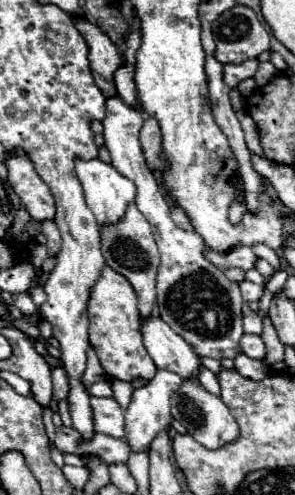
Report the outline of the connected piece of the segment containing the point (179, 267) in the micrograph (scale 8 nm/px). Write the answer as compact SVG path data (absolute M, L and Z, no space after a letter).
M112 97L106 101L106 117L104 125L104 139L106 147L112 157L112 165L120 175L128 177L138 193L136 193L136 207L152 225L154 241L160 251L160 269L156 277L156 295L160 317L176 331L200 357L214 357L214 359L234 359L242 353L240 337L242 331L242 305L244 299L240 295L238 283L230 281L222 269L212 265L204 255L204 239L194 231L180 231L170 219L170 207L162 195L162 189L152 175L152 171L144 163L144 155L140 149L140 129L144 125L144 115L136 109L126 105L120 97Z

